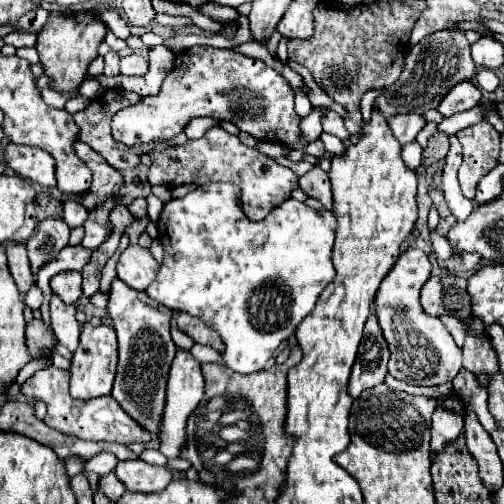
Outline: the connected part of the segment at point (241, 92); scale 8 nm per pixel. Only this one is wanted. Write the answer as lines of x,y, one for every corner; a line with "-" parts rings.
191,46
187,52
179,52
175,56
175,68
167,74
161,92
157,96
145,96
141,102
123,108
113,116
113,138
125,146
153,142
157,138
173,138
177,136
185,124
195,116
209,116
215,120
229,120
233,122
241,132
247,132
255,136
257,140
271,140
283,146
289,146
291,150
305,150
307,140
301,140
301,118
293,110
293,88
291,84
271,66
267,66
263,60
243,56
233,50
219,50
211,46

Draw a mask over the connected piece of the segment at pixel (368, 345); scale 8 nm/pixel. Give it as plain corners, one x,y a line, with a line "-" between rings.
371,314
365,322
363,340
359,344
359,352
351,370
349,394
357,398
363,390
385,382
387,362
389,362
389,348
385,344
385,336
381,336
377,316

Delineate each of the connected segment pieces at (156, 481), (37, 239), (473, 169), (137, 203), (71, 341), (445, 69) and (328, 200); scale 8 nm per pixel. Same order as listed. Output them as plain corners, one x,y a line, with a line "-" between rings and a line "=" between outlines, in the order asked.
139,458
119,462
113,472
129,492
143,492
143,494
161,492
173,480
169,468
151,466
=
45,218
39,222
37,232
27,240
33,274
39,270
41,264
51,260
61,248
67,246
69,230
71,228
63,218
=
479,122
457,132
463,146
463,164
459,168
459,184
465,198
475,196
477,182
497,166
499,132
489,122
=
137,198
137,200
133,200
129,206
127,206
127,210
139,220
139,218
143,218
145,214
147,214
147,202
145,202
145,198
=
55,294
51,298
51,330
57,336
57,344
75,352
81,332
81,324
75,320
75,306
63,304
=
439,30
425,36
419,44
411,46
405,58
405,70
401,72
397,84
385,88
381,96
375,98
373,108
377,108
385,118
395,114
425,114
431,108
437,108
443,96
463,80
471,80
475,74
475,62
471,60
469,42
461,30
=
313,166
305,176
299,178
299,188
311,196
317,198
325,208
333,208
333,194
331,194
331,184
327,172
323,172
319,166

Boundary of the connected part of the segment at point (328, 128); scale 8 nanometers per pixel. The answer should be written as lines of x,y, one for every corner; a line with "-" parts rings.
333,110
325,112
325,116
321,118
321,124
323,124
323,132
329,132
329,134
341,138
341,140
349,140
351,138
349,130
343,126
343,118

